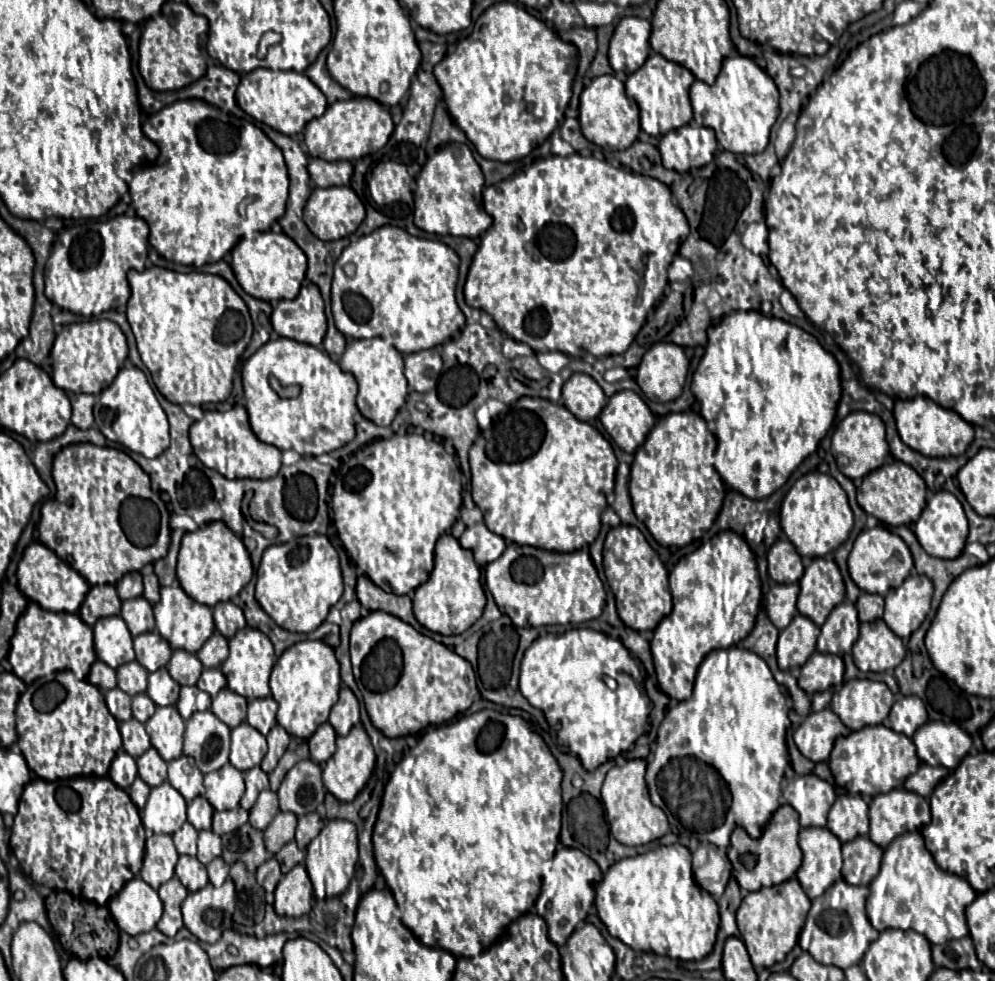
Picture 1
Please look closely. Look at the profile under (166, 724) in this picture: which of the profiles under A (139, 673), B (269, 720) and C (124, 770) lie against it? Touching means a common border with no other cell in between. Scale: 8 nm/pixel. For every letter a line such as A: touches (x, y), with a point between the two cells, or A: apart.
A: apart
B: apart
C: apart

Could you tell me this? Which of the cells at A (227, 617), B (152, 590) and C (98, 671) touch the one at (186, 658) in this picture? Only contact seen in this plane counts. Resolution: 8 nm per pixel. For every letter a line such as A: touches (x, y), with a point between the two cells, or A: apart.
A: apart
B: apart
C: apart

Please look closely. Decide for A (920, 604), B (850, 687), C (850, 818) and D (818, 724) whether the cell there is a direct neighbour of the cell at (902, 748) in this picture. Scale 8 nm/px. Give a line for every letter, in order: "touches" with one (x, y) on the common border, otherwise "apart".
A: apart
B: touches (869, 725)
C: touches (857, 794)
D: touches (835, 741)

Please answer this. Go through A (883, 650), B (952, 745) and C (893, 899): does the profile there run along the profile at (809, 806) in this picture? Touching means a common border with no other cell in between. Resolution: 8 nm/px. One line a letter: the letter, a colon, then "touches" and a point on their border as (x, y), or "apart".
A: apart
B: apart
C: apart

